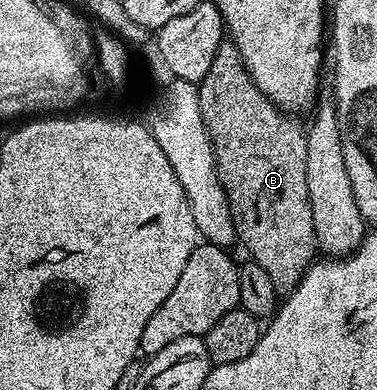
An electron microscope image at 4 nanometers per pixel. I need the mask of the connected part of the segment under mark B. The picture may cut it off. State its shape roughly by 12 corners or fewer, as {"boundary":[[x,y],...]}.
{"boundary":[[234,42],[197,85],[235,237],[281,292],[317,258],[304,123]]}

